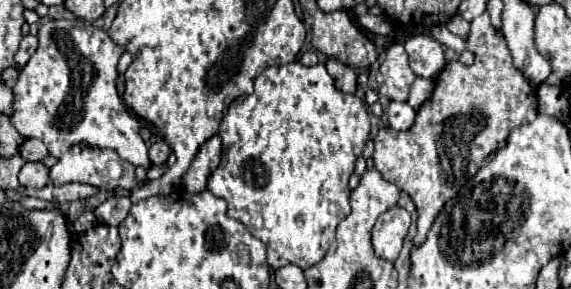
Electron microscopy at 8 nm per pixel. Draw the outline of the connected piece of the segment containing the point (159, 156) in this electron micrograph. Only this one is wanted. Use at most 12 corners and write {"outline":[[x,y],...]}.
{"outline":[[165,140],[149,148],[153,166],[165,164],[171,148]]}

